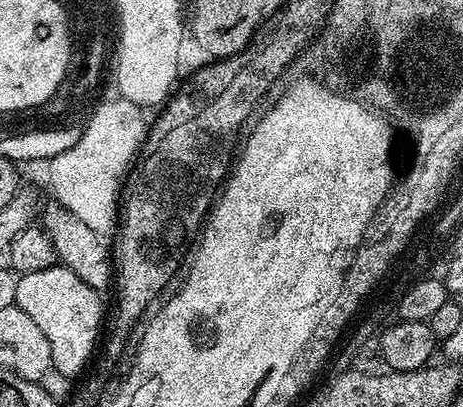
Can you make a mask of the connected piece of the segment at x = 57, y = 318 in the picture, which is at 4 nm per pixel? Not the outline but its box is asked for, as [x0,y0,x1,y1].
[16,265,106,378]

